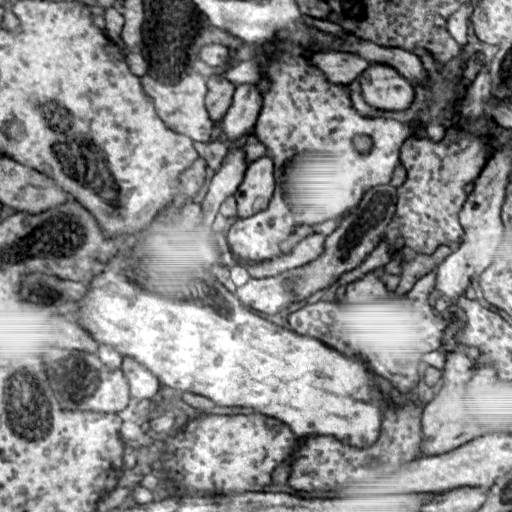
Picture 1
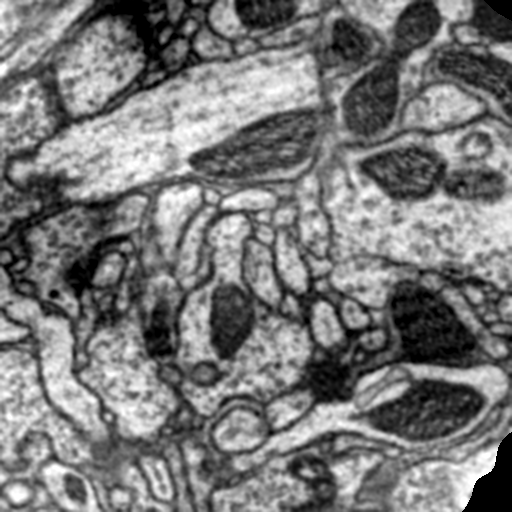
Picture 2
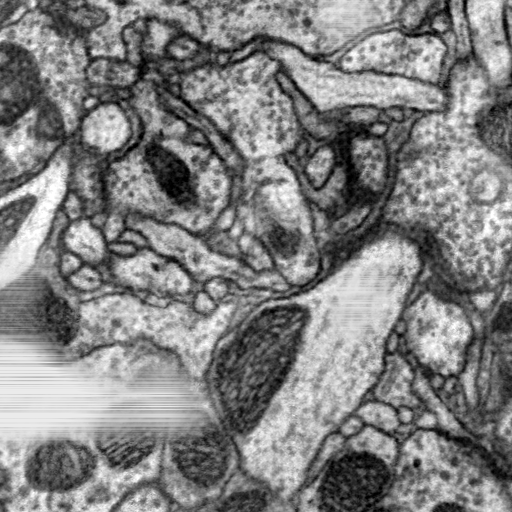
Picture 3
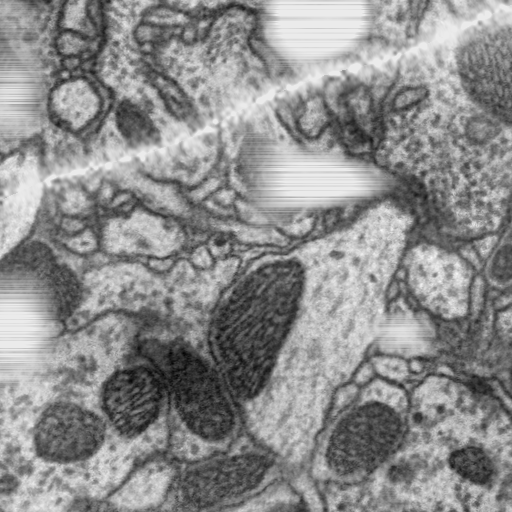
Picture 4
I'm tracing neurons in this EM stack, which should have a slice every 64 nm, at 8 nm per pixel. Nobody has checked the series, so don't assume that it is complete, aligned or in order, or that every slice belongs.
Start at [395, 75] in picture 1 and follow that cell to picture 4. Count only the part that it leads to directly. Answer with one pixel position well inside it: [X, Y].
[76, 103]

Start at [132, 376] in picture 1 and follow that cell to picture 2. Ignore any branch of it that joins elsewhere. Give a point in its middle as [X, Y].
[208, 44]

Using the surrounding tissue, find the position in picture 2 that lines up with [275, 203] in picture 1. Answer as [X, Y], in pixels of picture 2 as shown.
[235, 273]

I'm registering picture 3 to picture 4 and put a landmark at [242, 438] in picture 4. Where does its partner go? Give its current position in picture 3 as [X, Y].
[229, 481]

